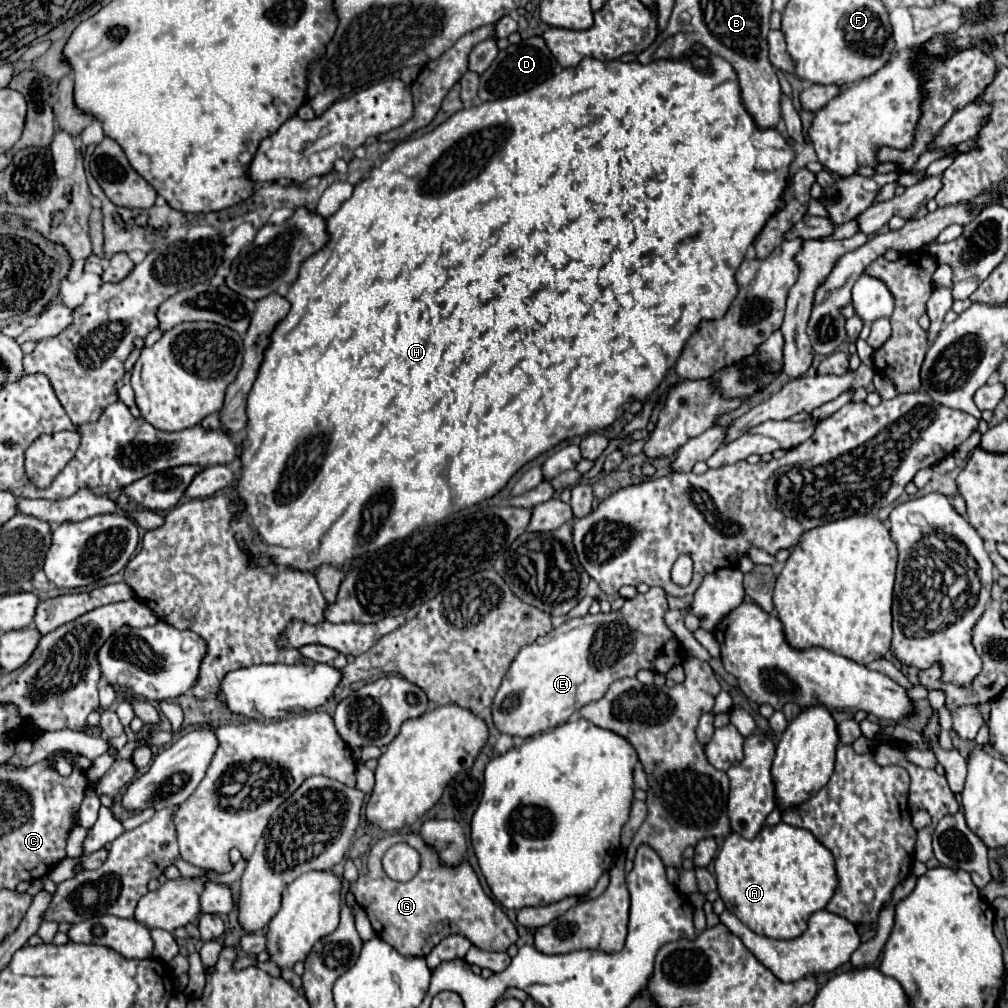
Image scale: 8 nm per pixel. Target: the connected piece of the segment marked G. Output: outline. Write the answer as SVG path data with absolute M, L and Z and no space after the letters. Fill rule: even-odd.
M419 832L391 834L379 840L369 852L367 870L369 872L353 884L353 894L359 906L367 912L375 934L393 948L397 948L397 952L401 952L403 956L425 958L443 938L451 934L461 934L469 938L473 946L491 952L505 952L511 944L517 942L517 926L505 914L503 930L503 910L495 906L495 902L483 892L471 864L463 860L457 866L445 866L437 850L427 846ZM397 842L405 842L421 854L421 868L409 882L391 880L381 866L381 858L387 852L387 848Z

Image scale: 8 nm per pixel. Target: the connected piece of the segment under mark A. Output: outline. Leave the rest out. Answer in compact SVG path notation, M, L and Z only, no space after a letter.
M785 822L765 826L753 840L731 832L717 858L715 878L725 908L755 934L791 940L807 930L807 918L833 898L837 874L833 854L803 828Z

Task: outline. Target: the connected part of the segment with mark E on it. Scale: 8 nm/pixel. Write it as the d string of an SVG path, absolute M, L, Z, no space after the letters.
M651 588L647 594L637 594L635 598L625 600L625 606L619 612L609 614L587 614L583 618L573 618L563 622L559 628L551 630L547 636L537 638L533 644L521 648L515 656L507 674L493 698L493 724L501 734L527 738L539 734L547 728L555 728L569 720L571 714L581 710L585 704L603 698L609 684L625 678L635 676L637 670L647 668L655 674L665 674L669 668L679 664L681 650L677 636L665 626L663 614L667 610L667 600L663 588Z

